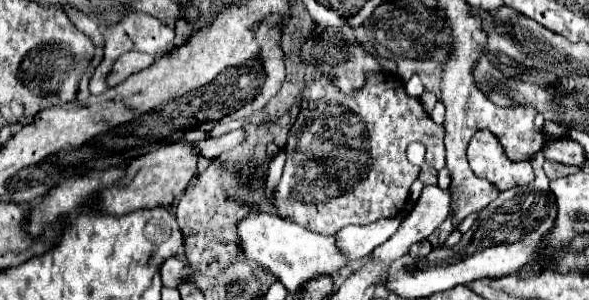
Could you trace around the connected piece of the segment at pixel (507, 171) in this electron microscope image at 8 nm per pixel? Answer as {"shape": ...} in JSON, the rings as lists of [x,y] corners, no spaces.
{"shape":[[[479,130],[469,144],[467,158],[471,170],[477,176],[487,178],[491,184],[497,186],[499,192],[507,188],[515,188],[523,182],[533,182],[535,174],[531,164],[525,162],[511,162],[499,140],[489,130]]]}

